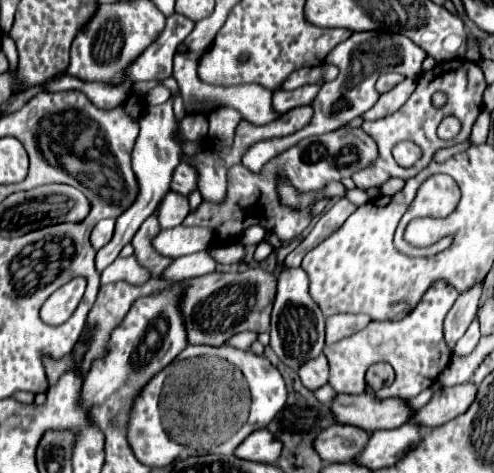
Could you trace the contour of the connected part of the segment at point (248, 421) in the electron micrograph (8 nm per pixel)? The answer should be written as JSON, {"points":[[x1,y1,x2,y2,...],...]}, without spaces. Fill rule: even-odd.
{"points":[[187,346,181,352,181,360,185,360,185,356,221,356,221,360,229,360,229,364,233,364,233,368,237,368,237,372,241,372,241,380,245,380,245,392,249,392,249,396,251,396,249,408,245,408,245,424,241,424,241,428,237,428,237,432,229,432,229,436,225,436,225,440,221,440,221,444,213,444,213,448,209,448,209,452,233,454,237,450,237,444,241,444,251,432,265,428,269,424,269,420,273,420,273,416,277,416,277,412,281,412,281,408,285,406,285,400,287,400,285,380,283,380,281,372,265,356,257,356,253,352,243,352,243,350,237,350,231,346,221,346,221,348]]}

